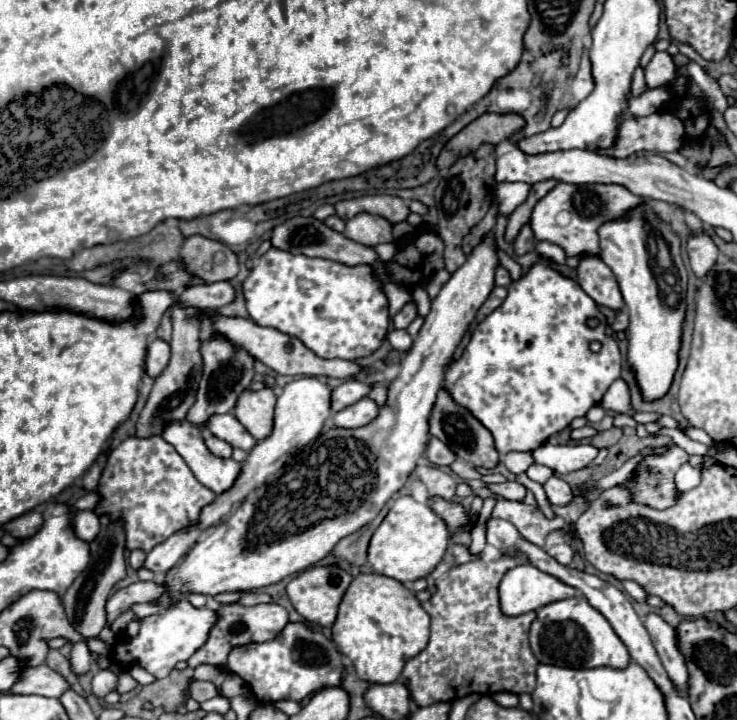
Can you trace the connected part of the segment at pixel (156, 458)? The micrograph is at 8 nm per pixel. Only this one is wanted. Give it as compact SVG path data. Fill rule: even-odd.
M129 437L115 447L101 475L99 495L101 503L95 513L109 513L111 519L125 519L127 549L143 549L145 553L173 533L199 523L201 509L217 499L211 489L195 479L183 457L163 437Z

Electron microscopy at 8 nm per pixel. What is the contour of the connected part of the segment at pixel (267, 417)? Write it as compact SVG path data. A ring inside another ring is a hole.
M265 387L261 391L247 389L241 393L233 413L257 441L263 441L267 435L271 435L275 403L277 393L271 387Z

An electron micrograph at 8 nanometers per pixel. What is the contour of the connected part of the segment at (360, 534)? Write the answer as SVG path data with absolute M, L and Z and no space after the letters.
M387 503L383 507L383 511L371 521L367 523L367 527L361 527L359 531L343 537L337 545L335 545L335 551L333 555L339 557L339 559L345 559L347 563L351 565L365 565L367 563L367 547L369 547L369 541L371 541L371 535L375 533L375 529L381 525L383 517L387 515L391 503Z

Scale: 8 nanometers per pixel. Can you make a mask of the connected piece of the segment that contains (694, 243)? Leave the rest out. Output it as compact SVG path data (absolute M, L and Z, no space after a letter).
M701 233L701 235L693 235L689 239L687 253L689 253L689 261L691 261L691 269L693 269L695 277L703 279L707 275L707 271L715 265L719 249L715 247L715 243L711 241L711 237L707 233Z

